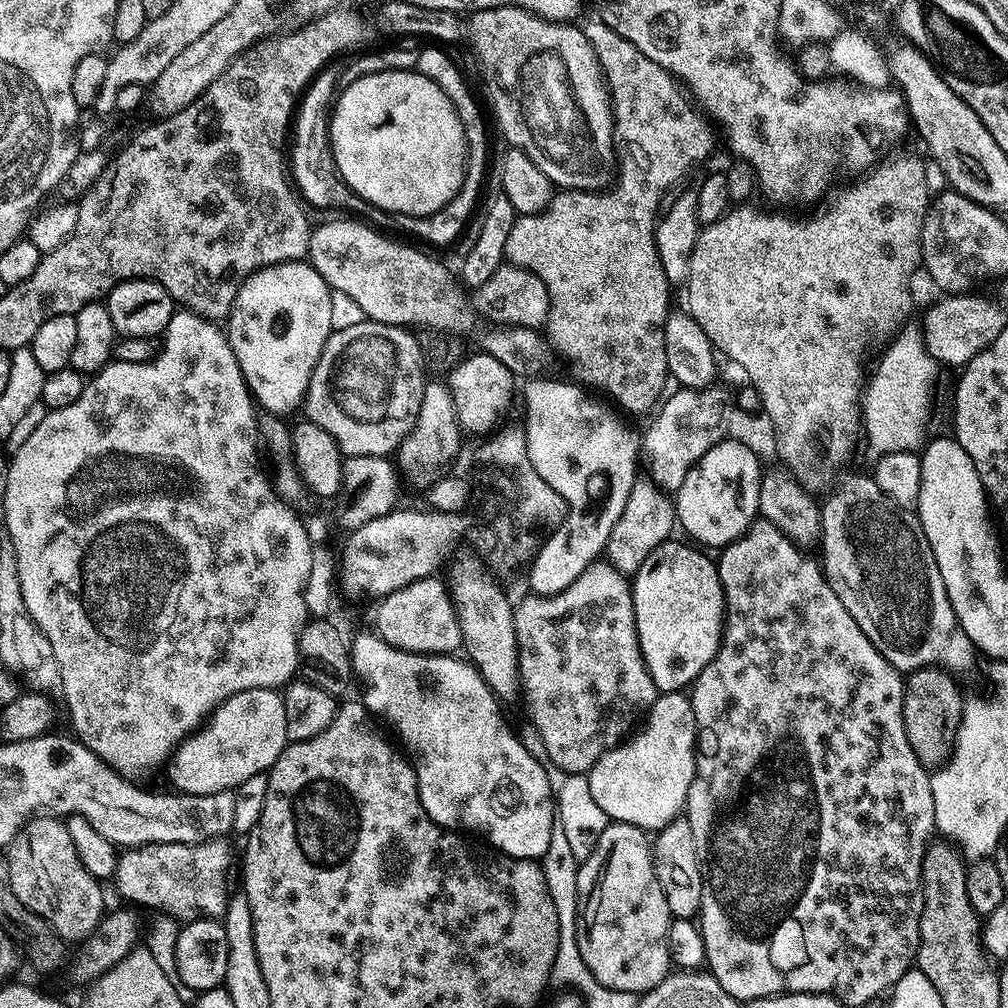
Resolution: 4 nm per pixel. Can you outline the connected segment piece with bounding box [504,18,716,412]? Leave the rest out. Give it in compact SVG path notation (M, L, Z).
M591 19L583 21L582 27L586 38L594 46L612 104L612 147L615 163L620 163L616 185L605 192L560 190L543 211L529 216L517 215L510 238L506 238L504 254L507 263L530 270L546 282L546 290L550 294L546 335L559 353L561 351L570 356L580 367L580 374L585 380L583 383L593 389L601 388L596 390L605 397L613 396L608 398L621 409L644 412L647 408L652 410L657 407L661 399L660 391L670 380L664 345L664 324L670 315L670 285L656 249L656 221L666 197L681 183L679 180L711 154L716 136L708 125L709 117L700 116L701 109L692 105L693 97L680 80L658 66L658 62L646 58L634 42L610 30L606 22Z

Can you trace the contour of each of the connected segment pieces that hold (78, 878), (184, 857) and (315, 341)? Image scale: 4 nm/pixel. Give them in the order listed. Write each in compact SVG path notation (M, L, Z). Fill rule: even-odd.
M42 816L29 820L24 829L8 843L6 855L8 881L18 902L22 902L34 914L41 916L66 942L79 942L92 935L106 912L104 892L100 889L101 881L88 873L86 866L82 864L63 819Z
M227 839L207 840L204 844L144 844L141 848L130 848L119 853L116 861L114 883L116 892L129 905L146 904L150 908L162 908L162 912L180 922L201 918L223 917L230 889L228 889L228 867L232 864L232 852Z
M298 260L266 266L250 274L238 290L232 303L232 313L226 321L226 335L234 350L234 358L238 358L244 380L248 383L248 390L265 413L284 418L287 417L287 412L303 405L308 394L312 368L334 331L330 322L331 297L332 292L322 274L318 274L318 270L312 267L311 263Z

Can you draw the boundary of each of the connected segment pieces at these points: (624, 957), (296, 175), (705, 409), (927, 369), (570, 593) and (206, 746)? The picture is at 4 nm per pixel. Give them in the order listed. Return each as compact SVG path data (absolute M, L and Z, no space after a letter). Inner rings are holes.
M608 823L602 831L601 837L598 838L593 852L581 863L578 886L576 887L576 937L578 938L578 951L582 954L582 962L586 962L586 966L590 966L590 974L594 974L594 978L598 982L602 982L602 986L606 986L610 990L622 990L623 992L635 992L637 994L648 992L654 986L658 986L658 982L662 982L670 975L668 928L674 919L666 906L666 894L662 894L662 886L658 882L656 871L652 865L654 852L650 847L649 837L647 840L644 836L647 836L645 829L635 828L633 824Z
M336 62L325 65L313 77L297 103L292 120L288 156L293 183L301 199L309 207L312 205L322 210L350 210L352 212L349 213L364 217L379 229L400 232L404 227L404 224L400 224L400 220L407 220L408 215L401 212L387 212L380 207L375 207L368 200L357 195L336 171L336 160L333 158L331 147L331 109L338 94L341 71L341 65L336 65Z
M677 387L675 391L676 393L668 401L665 399L655 409L656 417L649 422L648 429L643 429L642 432L642 460L643 463L648 463L648 472L652 475L648 476L656 488L668 494L675 494L679 490L688 471L700 461L702 454L706 454L706 450L710 450L729 435L728 412L724 409L723 398L716 393L716 390Z
M902 329L900 337L877 362L876 373L869 380L867 377L862 388L862 440L868 443L873 457L879 458L892 451L916 450L925 443L936 371L937 362L926 350L921 329Z
M597 562L591 564L566 590L562 590L553 596L538 596L528 594L521 604L515 605L512 617L514 618L514 630L516 631L516 641L520 647L520 682L522 694L528 698L528 706L532 714L532 722L540 731L540 740L544 743L544 752L552 759L553 769L561 768L561 773L583 773L586 774L606 754L611 748L616 747L635 729L635 724L641 723L642 717L652 707L657 698L654 678L650 678L646 662L640 653L640 643L638 642L638 630L636 629L636 615L634 614L634 602L632 601L632 585L629 577L623 572L617 571L612 564L607 562Z
M274 688L242 690L213 708L202 726L196 728L191 735L185 737L177 745L167 765L168 776L172 779L171 787L179 793L186 794L231 792L240 788L242 782L246 782L246 778L254 778L254 774L262 774L272 768L289 743L286 734L286 706L283 695Z

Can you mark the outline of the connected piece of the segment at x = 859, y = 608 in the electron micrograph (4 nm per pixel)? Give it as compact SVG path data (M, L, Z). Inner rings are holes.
M871 475L846 477L833 490L832 497L826 502L823 501L820 510L820 538L818 544L819 547L824 547L824 556L822 555L824 577L828 579L828 584L834 590L834 594L838 594L838 598L842 598L842 606L846 606L846 610L850 610L854 622L858 622L858 626L862 626L862 634L866 634L866 638L870 638L872 645L901 674L910 673L915 668L930 668L939 664L953 673L960 674L963 668L970 667L976 656L978 657L978 649L970 642L966 630L962 630L960 619L954 614L954 606L950 606L950 598L946 594L946 586L942 582L942 574L938 574L938 562L934 558L934 550L930 546L930 542L926 542L926 534L920 525L919 516L916 515L913 509L898 506L898 502L886 498L886 494L882 494L878 482Z

